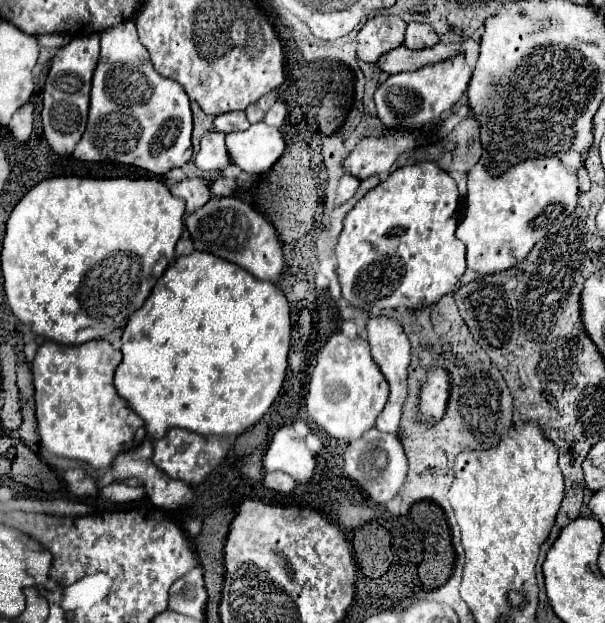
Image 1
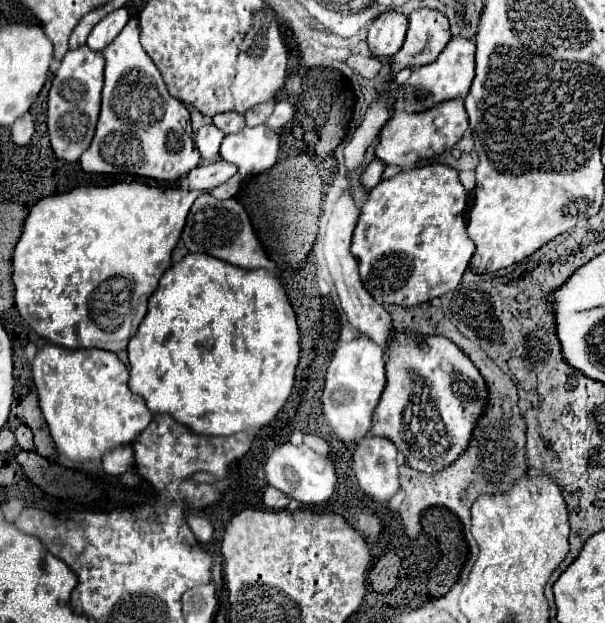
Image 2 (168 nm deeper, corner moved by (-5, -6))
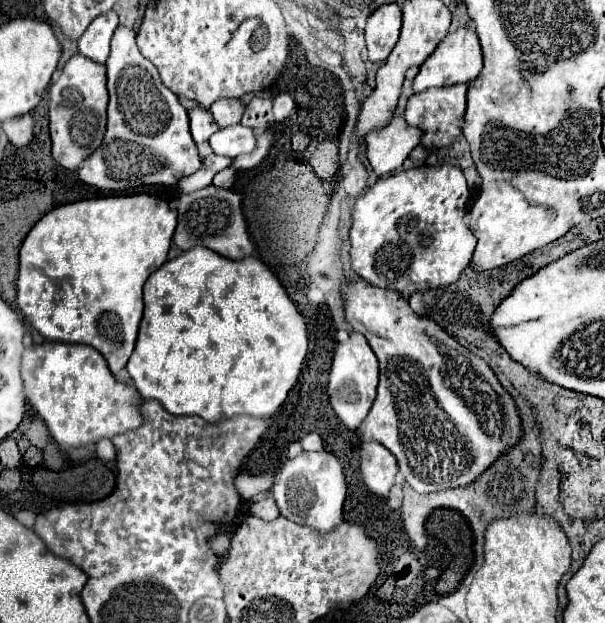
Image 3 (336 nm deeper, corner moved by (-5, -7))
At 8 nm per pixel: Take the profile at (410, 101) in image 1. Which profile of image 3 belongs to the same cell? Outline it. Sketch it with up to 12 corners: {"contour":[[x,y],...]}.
{"contour":[[451,31],[421,65],[415,93],[467,83],[483,55],[477,33]]}

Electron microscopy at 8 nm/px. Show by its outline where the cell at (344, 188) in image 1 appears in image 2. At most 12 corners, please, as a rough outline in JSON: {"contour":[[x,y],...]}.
{"contour":[[373,160],[359,174],[365,194],[381,182],[383,164]]}

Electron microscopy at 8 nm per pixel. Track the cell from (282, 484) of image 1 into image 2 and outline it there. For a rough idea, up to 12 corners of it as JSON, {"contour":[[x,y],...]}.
{"contour":[[269,486],[263,502],[271,508],[289,506],[291,498]]}

